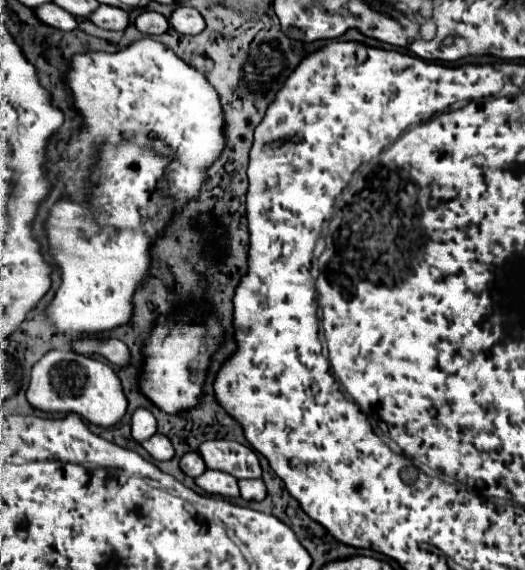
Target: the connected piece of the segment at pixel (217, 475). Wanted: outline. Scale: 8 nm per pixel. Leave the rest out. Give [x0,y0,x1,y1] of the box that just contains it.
[196,469,240,499]

